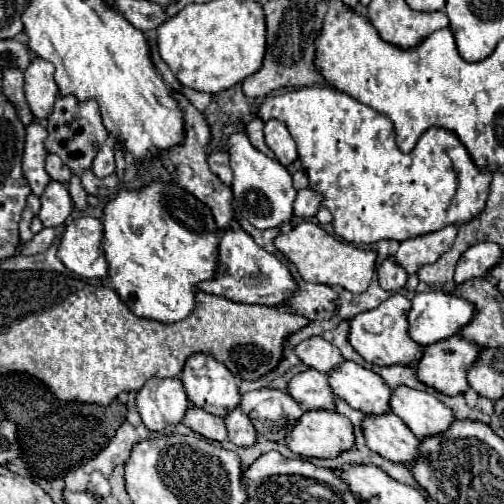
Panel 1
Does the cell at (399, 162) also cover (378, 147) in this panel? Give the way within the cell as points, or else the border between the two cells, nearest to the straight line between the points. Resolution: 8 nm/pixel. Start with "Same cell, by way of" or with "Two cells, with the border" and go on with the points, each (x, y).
Same cell, by way of (390, 155)

